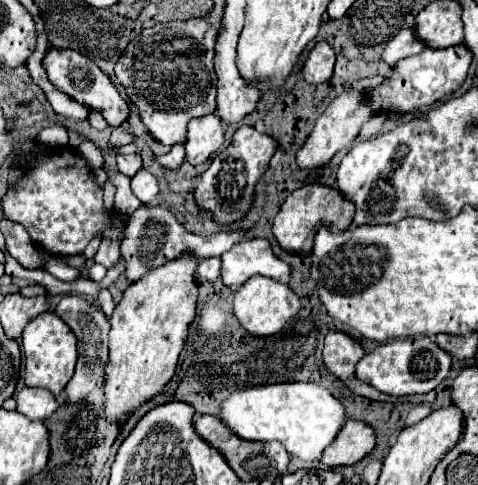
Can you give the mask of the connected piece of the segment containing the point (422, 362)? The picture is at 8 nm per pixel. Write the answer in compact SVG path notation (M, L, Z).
M406 338L380 344L374 352L366 354L358 366L356 376L374 386L376 390L392 396L410 396L410 394L428 394L438 388L450 372L452 358L430 338Z

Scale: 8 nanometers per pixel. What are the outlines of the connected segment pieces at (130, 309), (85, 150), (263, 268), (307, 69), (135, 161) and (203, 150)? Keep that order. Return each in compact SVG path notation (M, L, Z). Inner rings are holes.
M178 258L178 262L168 262L158 270L150 270L146 278L140 278L138 282L130 284L124 290L120 304L110 316L110 358L106 364L106 384L104 384L104 394L106 394L104 408L108 422L118 422L118 424L126 422L136 408L152 400L156 394L164 392L164 386L174 376L180 350L188 336L188 326L196 314L196 298L198 298L198 288L194 278L196 266L198 266L196 258Z
M84 142L80 148L82 148L82 156L88 160L88 164L92 168L100 168L102 166L104 158L102 158L102 152L96 148L94 142Z
M264 238L242 240L234 244L222 258L222 282L232 288L240 288L250 276L262 274L280 282L288 282L290 266L278 260Z
M318 42L312 48L312 52L302 68L304 80L310 84L320 84L320 82L330 80L332 72L334 72L334 60L336 60L336 52L332 50L332 46L326 42Z
M118 154L116 160L118 160L118 170L130 178L142 168L142 158L138 154Z
M216 114L204 118L192 118L188 122L188 138L184 142L186 162L198 166L206 162L224 142L222 120Z

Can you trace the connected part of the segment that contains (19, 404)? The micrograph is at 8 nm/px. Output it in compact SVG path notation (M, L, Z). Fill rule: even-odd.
M24 386L20 392L14 394L16 410L32 420L46 420L56 408L58 402L50 394L50 390L44 388L28 388Z

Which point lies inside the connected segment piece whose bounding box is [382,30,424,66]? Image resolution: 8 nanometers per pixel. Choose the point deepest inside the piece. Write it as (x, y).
(404, 44)

